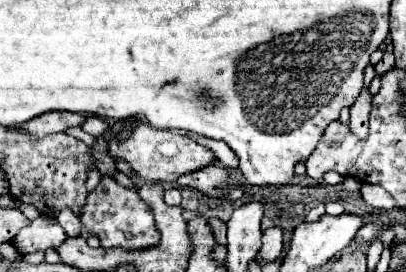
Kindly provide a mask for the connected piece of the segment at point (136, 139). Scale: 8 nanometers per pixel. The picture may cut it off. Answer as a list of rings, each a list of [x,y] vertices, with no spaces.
[[[135,117],[113,123],[109,139],[109,155],[129,161],[133,171],[147,181],[169,181],[169,183],[175,183],[185,173],[193,173],[215,163],[213,151],[199,145],[195,139],[181,135],[177,131],[155,129]]]

